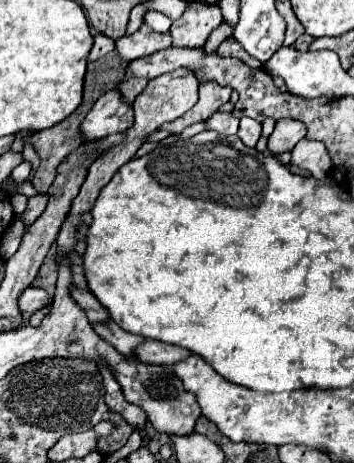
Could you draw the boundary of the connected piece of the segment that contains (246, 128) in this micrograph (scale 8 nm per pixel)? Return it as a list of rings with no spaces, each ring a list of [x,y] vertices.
[[[242,117],[239,120],[238,137],[247,145],[254,148],[261,137],[262,124],[250,117]]]

